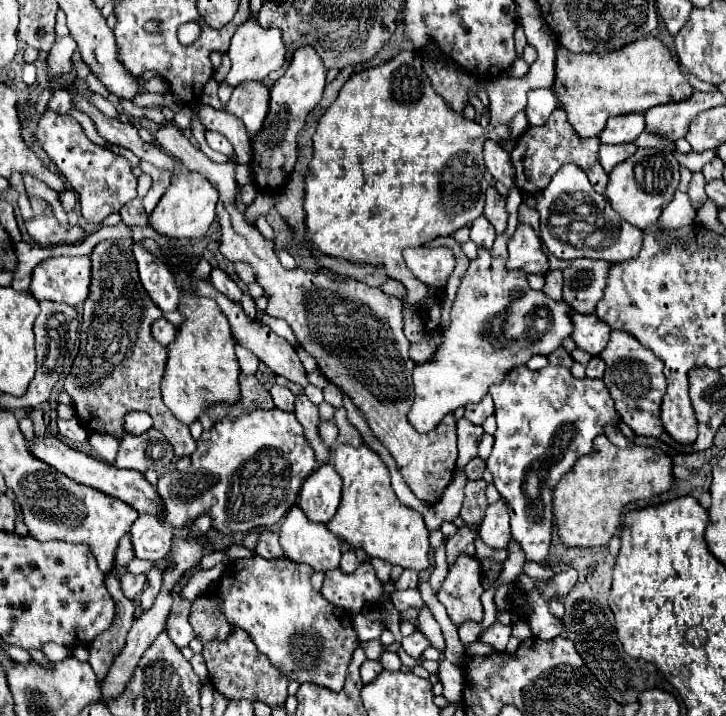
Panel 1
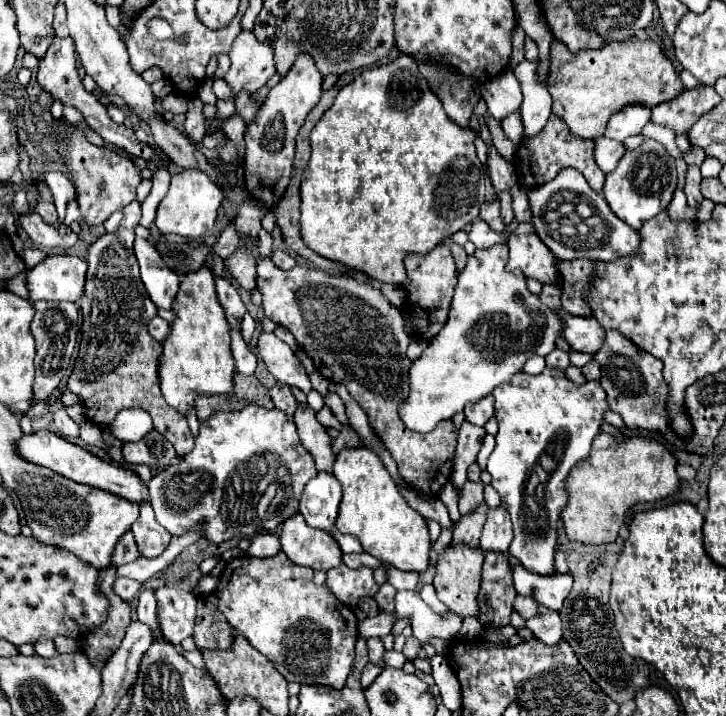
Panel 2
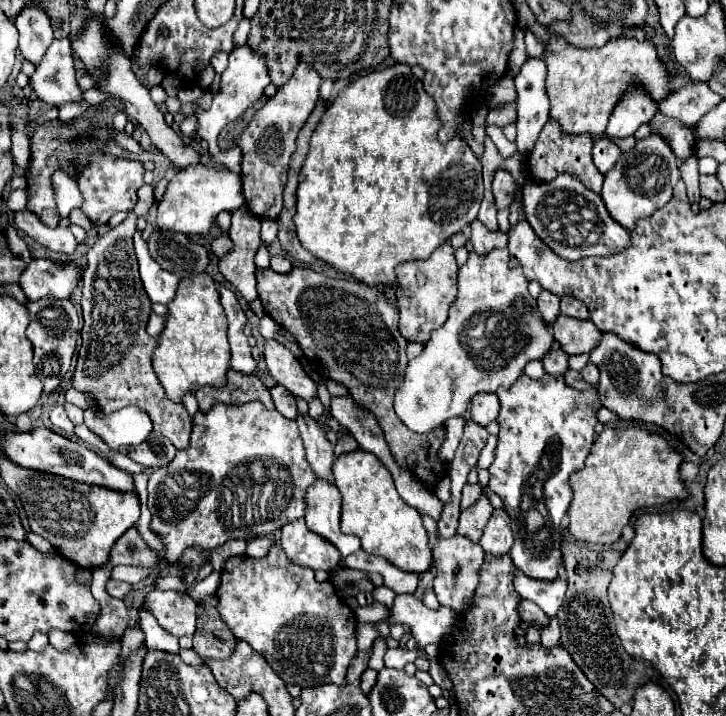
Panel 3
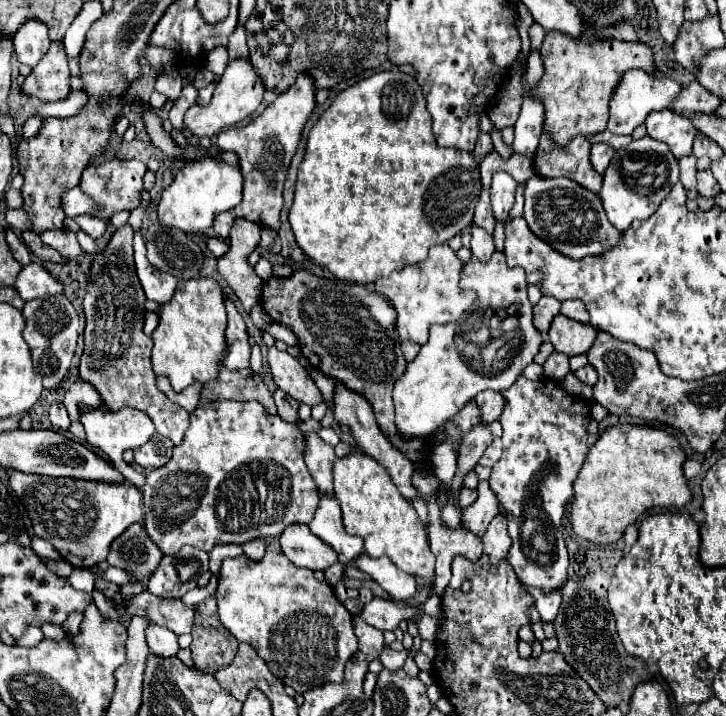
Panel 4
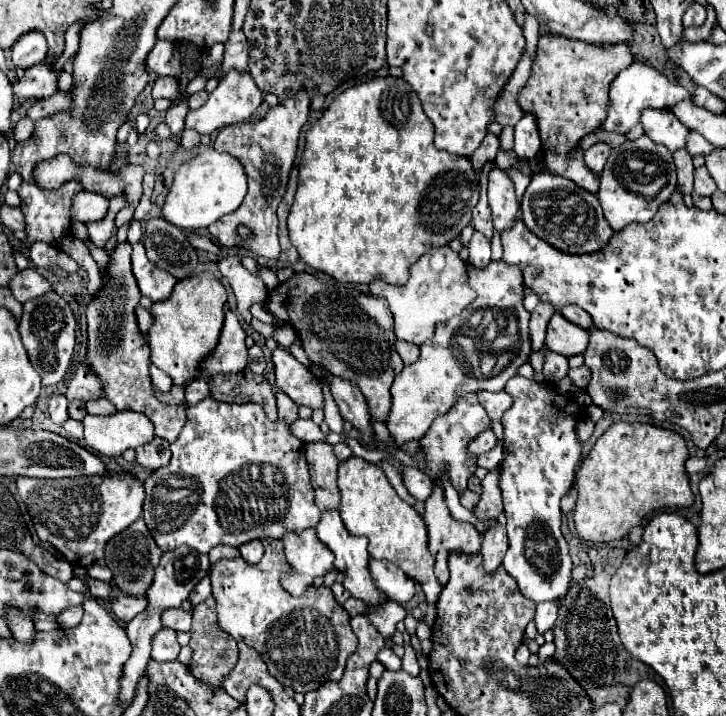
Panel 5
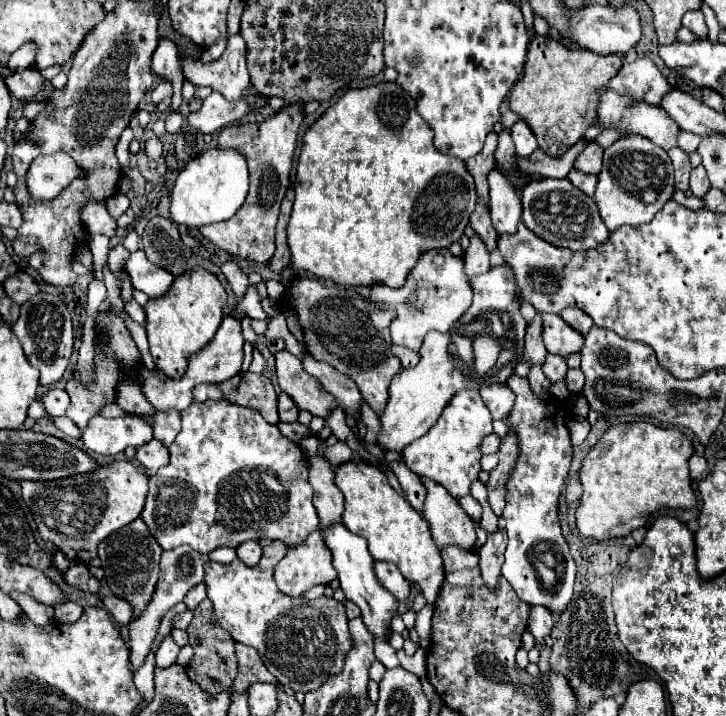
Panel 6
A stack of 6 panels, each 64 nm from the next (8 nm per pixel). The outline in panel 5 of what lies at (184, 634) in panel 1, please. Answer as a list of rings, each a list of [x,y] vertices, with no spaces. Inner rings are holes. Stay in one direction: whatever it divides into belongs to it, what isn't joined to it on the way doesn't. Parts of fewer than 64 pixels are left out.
[[[118,596],[116,600],[112,600],[112,608],[114,608],[114,614],[124,620],[124,622],[130,622],[136,614],[148,610],[148,598],[146,596]],[[166,608],[162,612],[162,626],[172,628],[176,632],[190,632],[190,620],[192,612],[182,608]]]

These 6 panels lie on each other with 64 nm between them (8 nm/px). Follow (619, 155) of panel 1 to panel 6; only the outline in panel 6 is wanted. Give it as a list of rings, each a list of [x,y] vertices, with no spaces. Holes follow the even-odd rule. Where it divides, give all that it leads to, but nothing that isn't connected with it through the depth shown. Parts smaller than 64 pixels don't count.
[[[590,142],[578,156],[576,160],[576,168],[586,172],[586,174],[600,174],[600,168],[602,168],[602,156],[604,156],[604,148],[598,146],[596,142]]]

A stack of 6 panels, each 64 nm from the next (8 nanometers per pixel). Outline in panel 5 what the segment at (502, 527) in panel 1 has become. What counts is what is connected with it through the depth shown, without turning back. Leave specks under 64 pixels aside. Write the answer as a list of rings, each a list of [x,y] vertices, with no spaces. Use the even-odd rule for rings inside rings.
[[[502,524],[490,526],[482,536],[482,550],[480,550],[486,572],[494,572],[502,564],[506,550],[508,550],[506,528]]]

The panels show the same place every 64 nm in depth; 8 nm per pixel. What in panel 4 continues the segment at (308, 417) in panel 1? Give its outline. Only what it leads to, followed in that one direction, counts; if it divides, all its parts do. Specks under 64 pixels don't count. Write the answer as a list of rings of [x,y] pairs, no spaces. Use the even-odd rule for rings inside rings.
[[[306,434],[306,454],[304,460],[308,470],[318,486],[320,494],[334,492],[332,490],[332,464],[334,464],[334,446],[326,444],[318,434]]]

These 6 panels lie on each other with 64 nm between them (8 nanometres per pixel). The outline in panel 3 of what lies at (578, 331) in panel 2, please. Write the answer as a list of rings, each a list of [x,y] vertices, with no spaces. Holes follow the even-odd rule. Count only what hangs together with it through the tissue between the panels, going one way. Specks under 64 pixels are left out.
[[[564,314],[556,318],[552,332],[566,354],[590,354],[602,340],[602,332],[592,320],[576,320]]]

